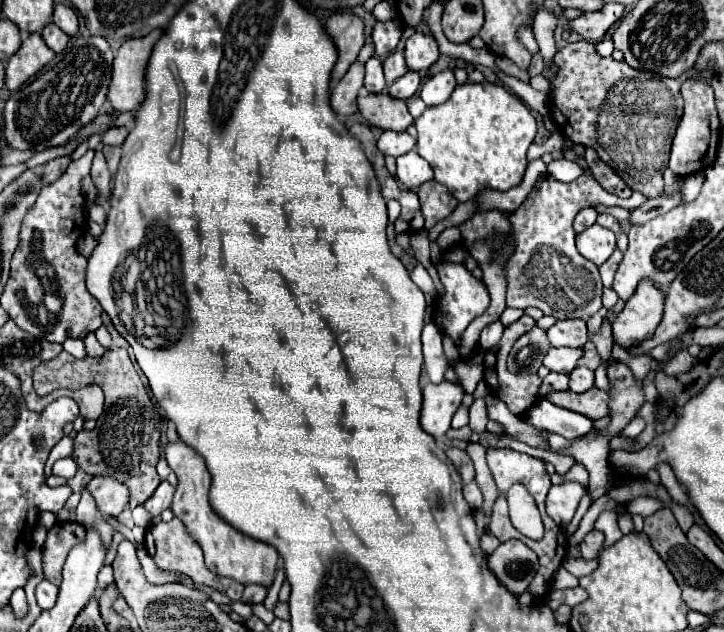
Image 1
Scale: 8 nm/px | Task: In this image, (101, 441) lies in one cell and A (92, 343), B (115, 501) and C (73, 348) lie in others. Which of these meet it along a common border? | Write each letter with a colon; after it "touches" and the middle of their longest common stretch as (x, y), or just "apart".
A: touches (96, 357)
B: touches (120, 481)
C: touches (73, 355)

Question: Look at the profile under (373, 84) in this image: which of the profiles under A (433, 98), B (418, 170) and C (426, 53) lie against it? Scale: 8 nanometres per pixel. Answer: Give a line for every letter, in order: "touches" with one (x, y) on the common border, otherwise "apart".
A: apart
B: apart
C: apart

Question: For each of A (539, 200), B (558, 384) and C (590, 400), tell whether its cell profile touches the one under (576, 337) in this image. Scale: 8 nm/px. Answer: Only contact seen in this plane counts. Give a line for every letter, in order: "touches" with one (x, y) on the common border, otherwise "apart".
A: touches (571, 318)
B: apart
C: apart

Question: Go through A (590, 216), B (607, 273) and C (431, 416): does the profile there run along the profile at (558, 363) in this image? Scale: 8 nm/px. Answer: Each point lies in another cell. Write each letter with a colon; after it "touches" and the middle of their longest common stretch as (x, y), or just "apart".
A: apart
B: apart
C: apart

